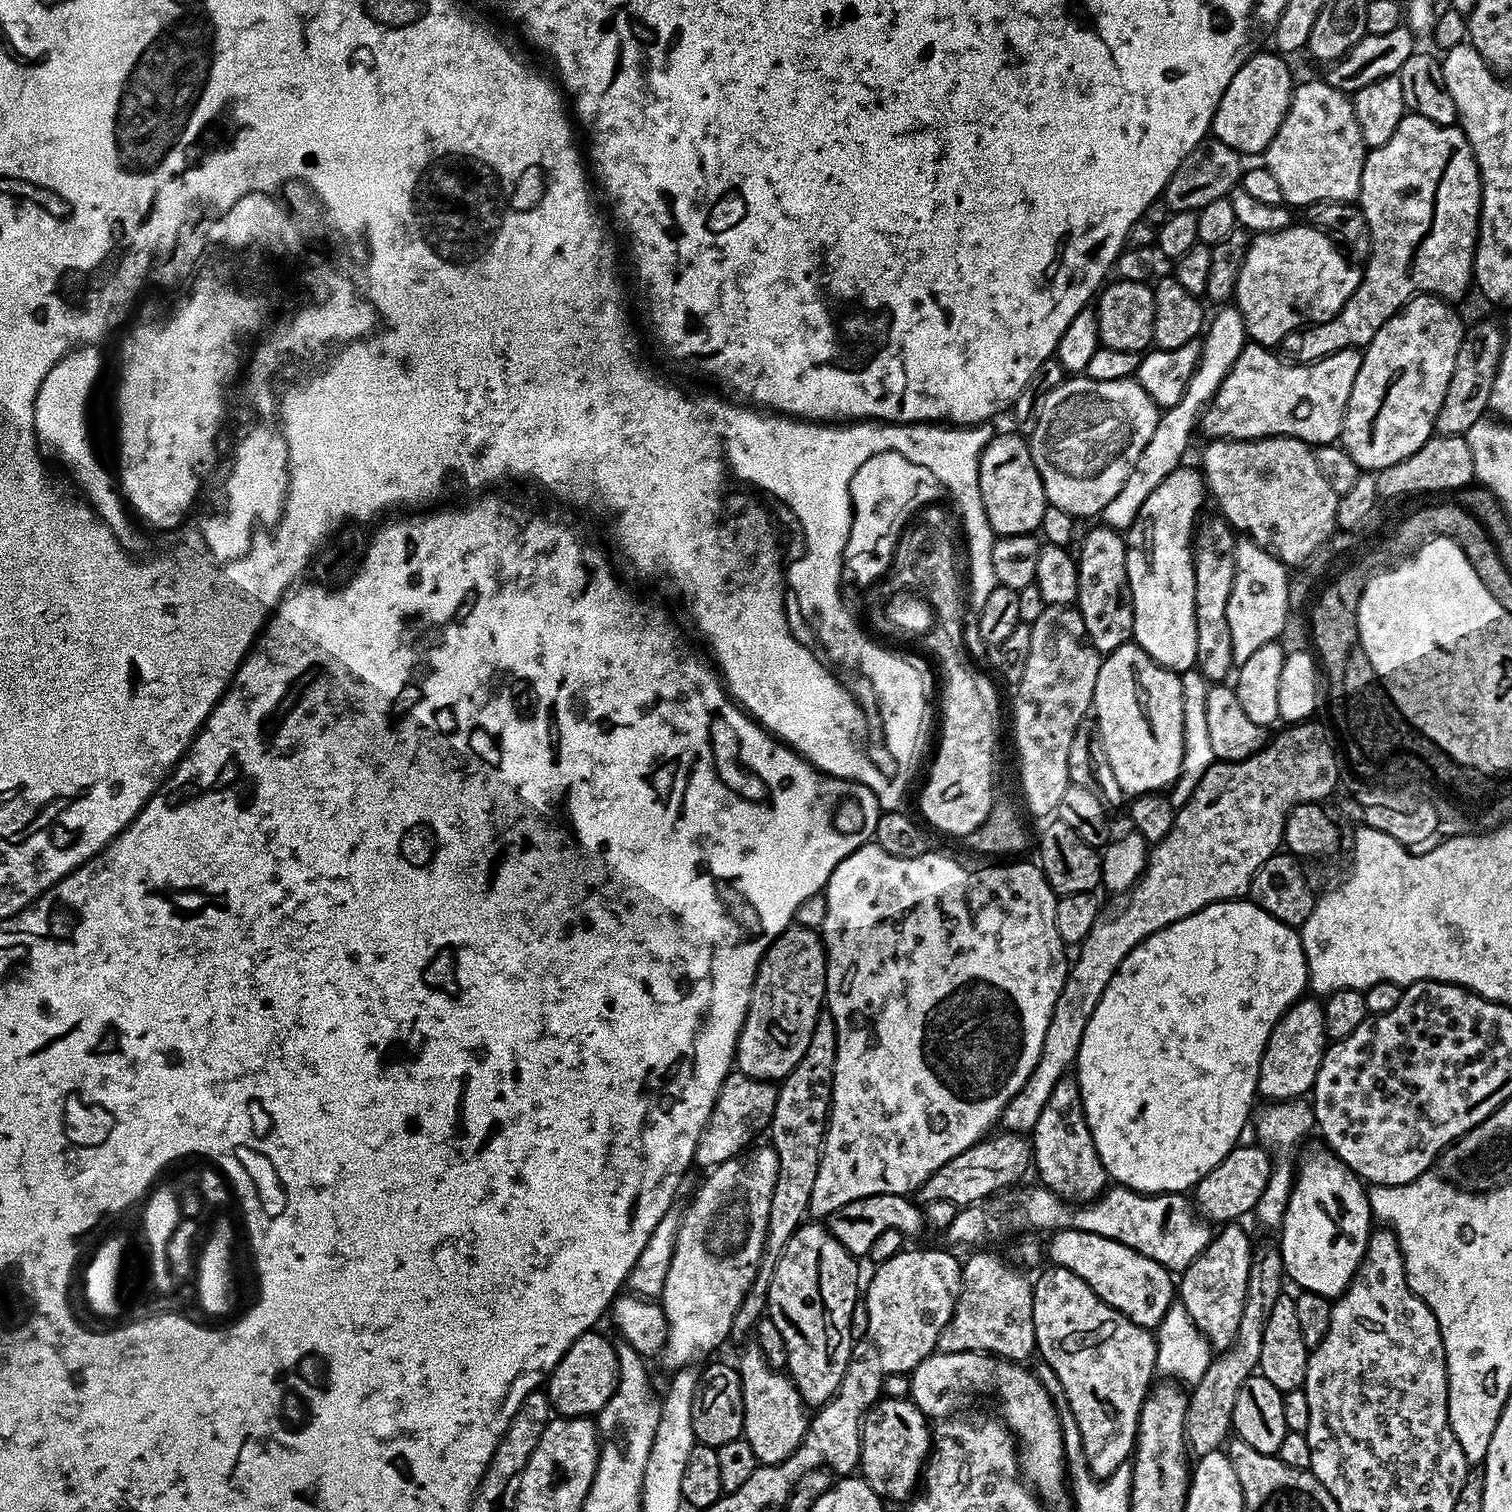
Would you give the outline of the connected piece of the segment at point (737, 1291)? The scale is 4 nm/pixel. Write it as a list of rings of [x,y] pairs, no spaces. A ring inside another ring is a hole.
[[[770,1146],[755,1148],[711,1169],[688,1209],[683,1209],[670,1270],[666,1270],[666,1282],[658,1297],[668,1323],[668,1340],[662,1353],[662,1361],[668,1370],[689,1367],[696,1362],[692,1360],[714,1351],[724,1339],[729,1339],[734,1314],[738,1314],[738,1306],[742,1306],[742,1298],[746,1298],[760,1268],[770,1218],[770,1198],[774,1198],[774,1182],[778,1178],[778,1156]]]

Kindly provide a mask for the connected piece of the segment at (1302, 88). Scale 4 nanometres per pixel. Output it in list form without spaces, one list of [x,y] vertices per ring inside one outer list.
[[[1320,78],[1308,80],[1305,84],[1297,83],[1293,87],[1292,104],[1288,107],[1282,126],[1262,153],[1262,164],[1270,170],[1270,174],[1274,174],[1278,186],[1282,186],[1285,205],[1307,206],[1319,200],[1355,201],[1360,194],[1365,155],[1362,130],[1358,130],[1358,118],[1354,114],[1351,99],[1330,86],[1327,79]]]

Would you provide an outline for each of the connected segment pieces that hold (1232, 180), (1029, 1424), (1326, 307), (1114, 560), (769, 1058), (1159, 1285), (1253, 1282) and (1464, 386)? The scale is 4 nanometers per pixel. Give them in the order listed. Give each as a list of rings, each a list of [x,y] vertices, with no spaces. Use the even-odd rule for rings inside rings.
[[[1205,138],[1184,161],[1174,170],[1168,183],[1162,189],[1163,203],[1168,205],[1169,213],[1199,212],[1201,208],[1210,206],[1210,202],[1225,199],[1232,189],[1242,180],[1240,168],[1241,153],[1234,151],[1226,142],[1215,138]]]
[[[939,1350],[932,1353],[910,1374],[912,1393],[910,1399],[925,1417],[948,1418],[968,1392],[996,1392],[1000,1403],[999,1415],[1009,1432],[1018,1441],[1018,1463],[1023,1476],[1045,1505],[1060,1504],[1066,1500],[1066,1465],[1062,1430],[1058,1416],[1032,1370],[1016,1362],[989,1356],[982,1352],[950,1354]]]
[[[1296,222],[1273,232],[1255,233],[1248,241],[1246,258],[1238,274],[1234,297],[1235,307],[1240,309],[1244,319],[1245,333],[1255,343],[1276,346],[1286,338],[1286,334],[1337,316],[1350,294],[1354,294],[1354,290],[1360,285],[1362,275],[1361,265],[1351,264],[1347,258],[1349,259],[1337,241],[1327,232],[1321,232],[1307,222]]]
[[[1099,526],[1092,528],[1079,541],[1078,551],[1078,594],[1075,607],[1082,614],[1088,640],[1101,654],[1118,650],[1118,646],[1132,640],[1134,630],[1134,606],[1128,581],[1128,545],[1125,537],[1115,528]]]
[[[790,926],[760,959],[748,1013],[736,1039],[735,1067],[755,1080],[779,1082],[798,1066],[816,1020],[826,1004],[826,966],[823,939],[815,928]]]
[[[1065,1228],[1051,1233],[1046,1256],[1053,1265],[1070,1270],[1082,1278],[1114,1310],[1130,1318],[1138,1326],[1159,1328],[1168,1307],[1174,1303],[1174,1276],[1158,1262],[1098,1234]]]
[[[1257,1243],[1246,1282],[1246,1298],[1238,1334],[1231,1346],[1223,1349],[1209,1362],[1206,1374],[1202,1374],[1200,1381],[1190,1388],[1184,1439],[1193,1457],[1199,1458],[1217,1451],[1229,1439],[1233,1431],[1232,1415],[1238,1390],[1242,1390],[1242,1382],[1246,1382],[1246,1378],[1257,1371],[1262,1354],[1262,1330],[1266,1330],[1266,1318],[1270,1318],[1270,1309],[1274,1307],[1274,1302],[1278,1302],[1285,1291],[1284,1284],[1286,1285],[1286,1277],[1279,1247],[1275,1243]]]
[[[1476,320],[1464,329],[1464,340],[1458,350],[1458,358],[1454,358],[1454,374],[1450,374],[1450,382],[1446,386],[1446,398],[1442,398],[1442,406],[1436,415],[1435,431],[1442,436],[1464,436],[1474,426],[1474,422],[1485,419],[1489,411],[1490,390],[1494,386],[1496,369],[1500,366],[1500,358],[1504,349],[1504,329],[1492,320]]]

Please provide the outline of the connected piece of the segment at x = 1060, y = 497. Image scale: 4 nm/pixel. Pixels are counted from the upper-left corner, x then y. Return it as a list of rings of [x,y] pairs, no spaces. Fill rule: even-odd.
[[[1076,374],[1047,392],[1038,405],[1030,435],[1033,462],[1041,475],[1047,503],[1051,507],[1066,510],[1074,518],[1099,517],[1110,498],[1122,490],[1122,482],[1126,482],[1135,468],[1161,415],[1161,409],[1156,407],[1150,394],[1146,394],[1144,387],[1135,378],[1091,380],[1086,374]]]

